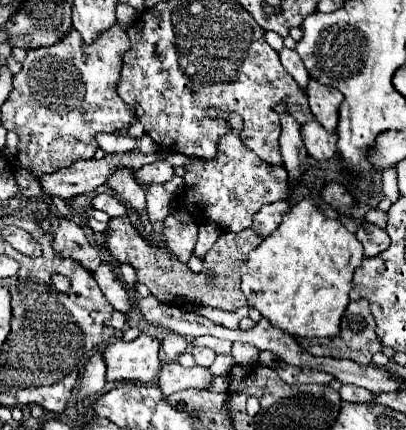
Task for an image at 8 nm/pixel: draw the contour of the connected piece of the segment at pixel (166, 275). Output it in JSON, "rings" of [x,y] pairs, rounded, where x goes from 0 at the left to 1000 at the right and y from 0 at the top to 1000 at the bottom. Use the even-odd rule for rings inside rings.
{"rings":[[[315,505],[271,509],[261,547],[266,547],[261,556],[266,584],[276,588],[276,598],[291,612],[320,612],[340,635],[340,653],[355,658],[384,695],[404,705],[424,705],[433,714],[512,709],[512,714],[532,714],[552,723],[581,723],[606,709],[606,691],[591,672],[591,621],[611,607],[611,588],[645,565],[645,551],[635,551],[626,537],[601,533],[591,542],[567,542],[567,537],[542,542],[537,560],[502,598],[498,635],[468,630],[463,616],[443,612],[433,593],[414,584],[414,574],[365,565],[335,537],[335,528],[320,519]],[[517,630],[527,630],[527,644],[517,640]]]}

